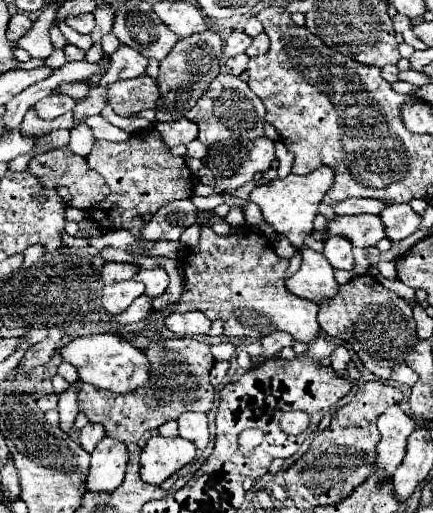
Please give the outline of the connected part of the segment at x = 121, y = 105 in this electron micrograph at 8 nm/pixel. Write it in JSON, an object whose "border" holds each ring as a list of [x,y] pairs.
{"border":[[[140,75],[108,87],[108,103],[120,117],[132,117],[144,109],[154,109],[156,101],[158,83],[150,75]]]}

